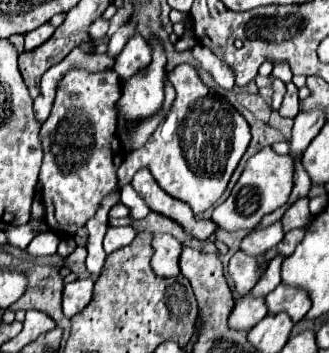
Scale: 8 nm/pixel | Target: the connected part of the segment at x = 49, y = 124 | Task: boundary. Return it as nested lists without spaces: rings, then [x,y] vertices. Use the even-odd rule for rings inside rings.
[[[70,68],[58,84],[54,108],[42,124],[40,140],[44,162],[40,182],[44,186],[42,202],[46,206],[44,222],[52,232],[72,236],[98,210],[98,202],[116,190],[116,164],[112,140],[116,134],[116,102],[122,94],[120,78],[114,72],[88,72]]]

